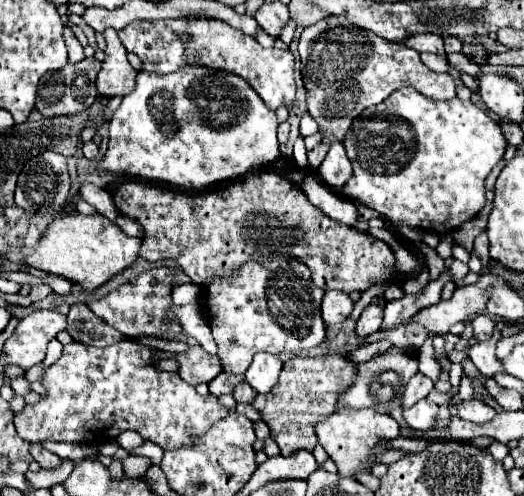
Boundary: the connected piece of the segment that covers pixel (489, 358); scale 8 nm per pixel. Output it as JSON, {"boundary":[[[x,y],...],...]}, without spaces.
{"boundary":[[[494,328],[490,340],[472,346],[468,350],[468,356],[479,370],[486,377],[493,377],[498,373],[505,373],[501,361],[495,355],[496,343],[501,338],[501,330]]]}

